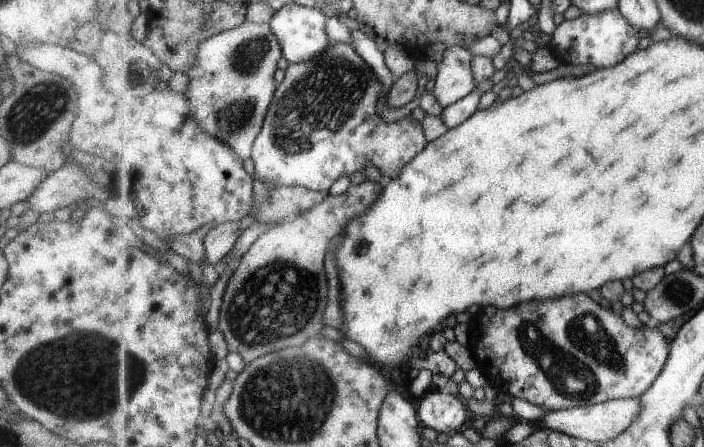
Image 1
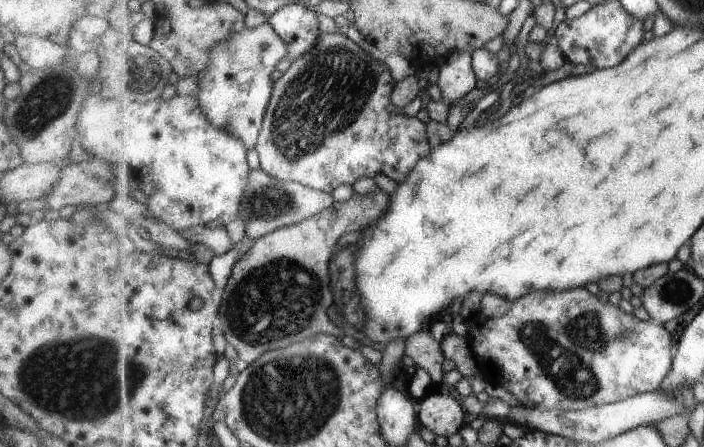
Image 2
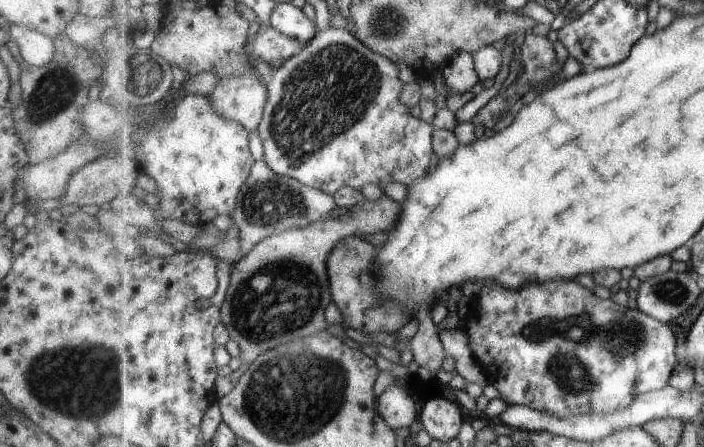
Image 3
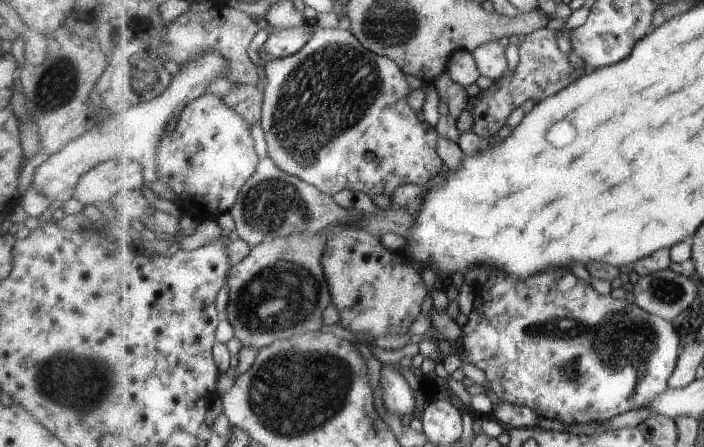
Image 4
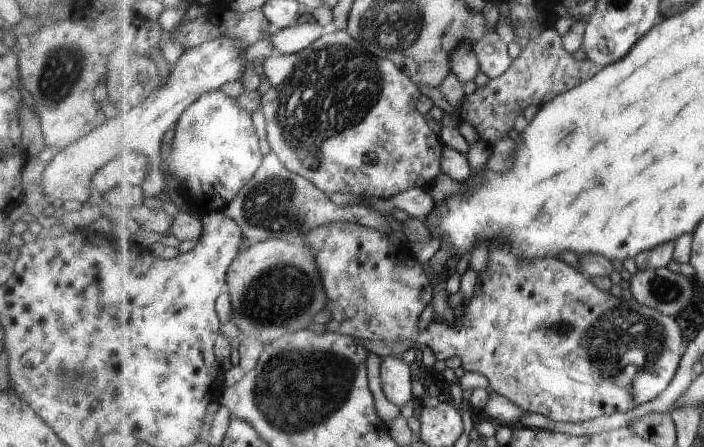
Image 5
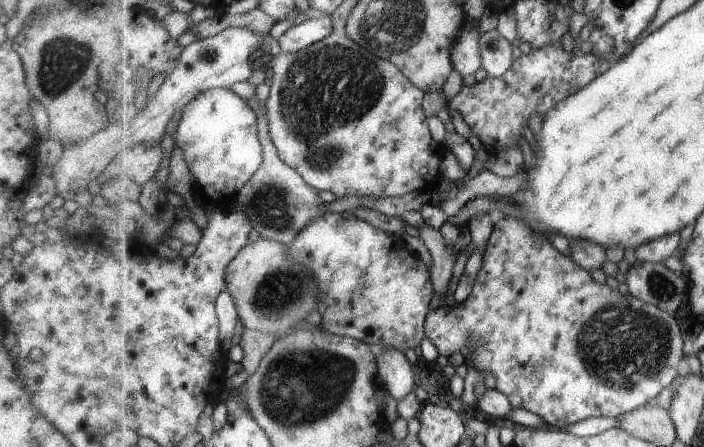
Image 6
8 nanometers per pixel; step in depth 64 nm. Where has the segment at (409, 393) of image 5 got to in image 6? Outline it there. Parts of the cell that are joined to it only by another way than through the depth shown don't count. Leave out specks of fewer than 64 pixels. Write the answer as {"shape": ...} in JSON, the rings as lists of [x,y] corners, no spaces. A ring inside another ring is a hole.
{"shape":[[[387,347],[385,350],[376,350],[378,375],[382,387],[396,400],[403,400],[409,392],[416,388],[413,365],[407,360],[403,351]]]}

